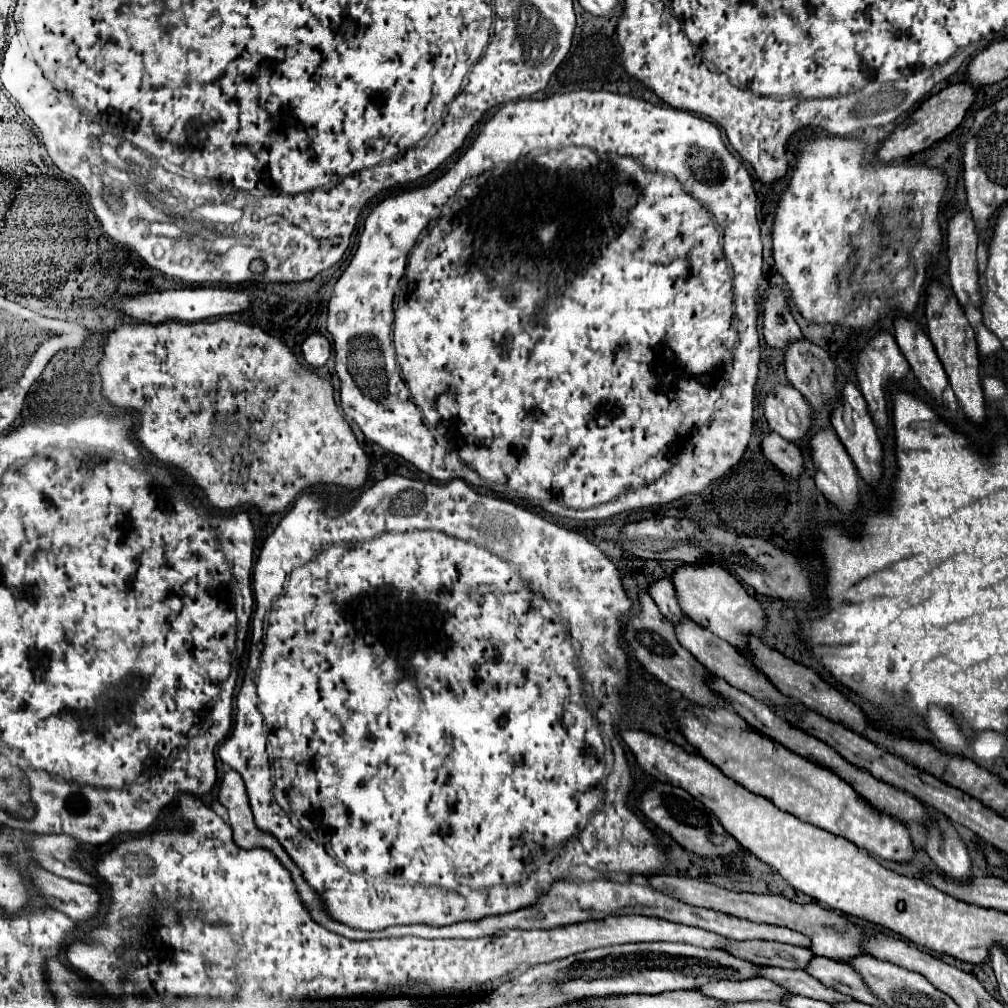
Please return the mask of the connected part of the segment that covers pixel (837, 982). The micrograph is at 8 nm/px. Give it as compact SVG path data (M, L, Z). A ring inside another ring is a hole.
M814 955L810 963L804 967L804 971L808 971L808 975L812 975L814 979L822 981L822 985L842 995L848 995L856 1001L864 1001L870 1005L878 1003L878 999L872 997L872 993L868 993L868 987L864 985L864 981L860 981L860 975L850 965L838 963L828 957Z

